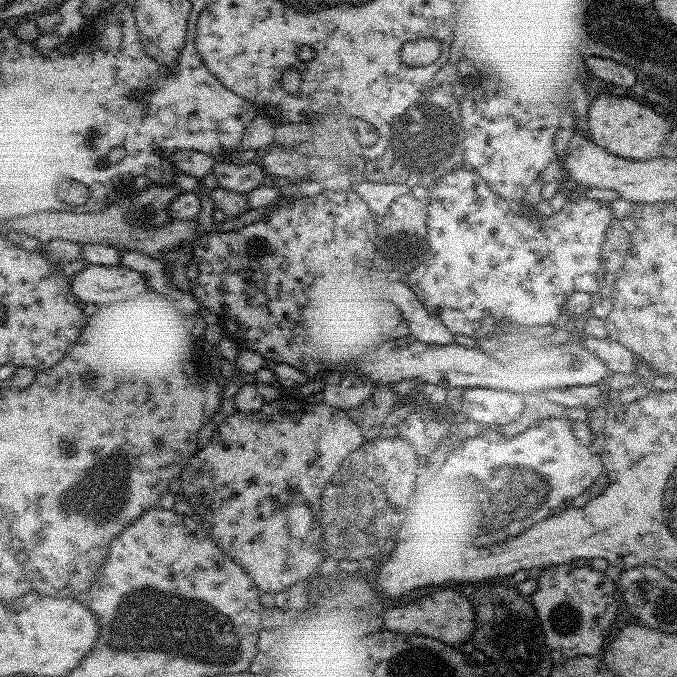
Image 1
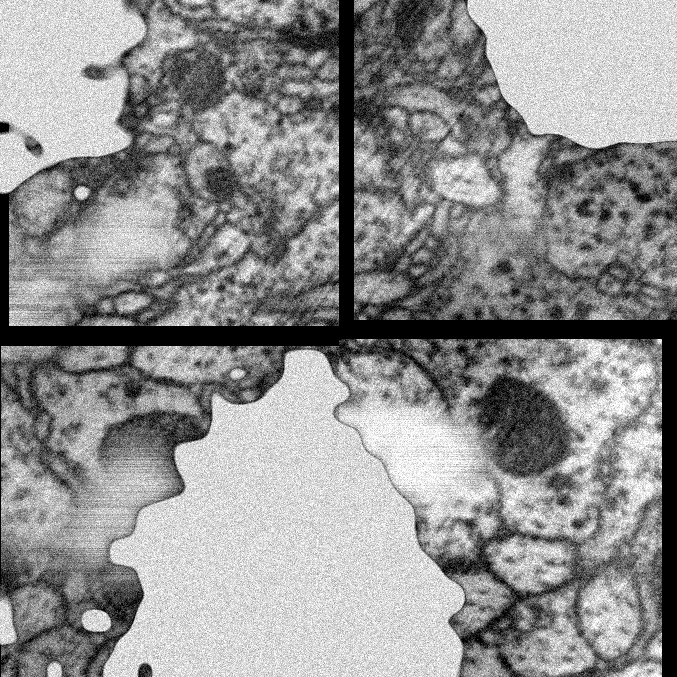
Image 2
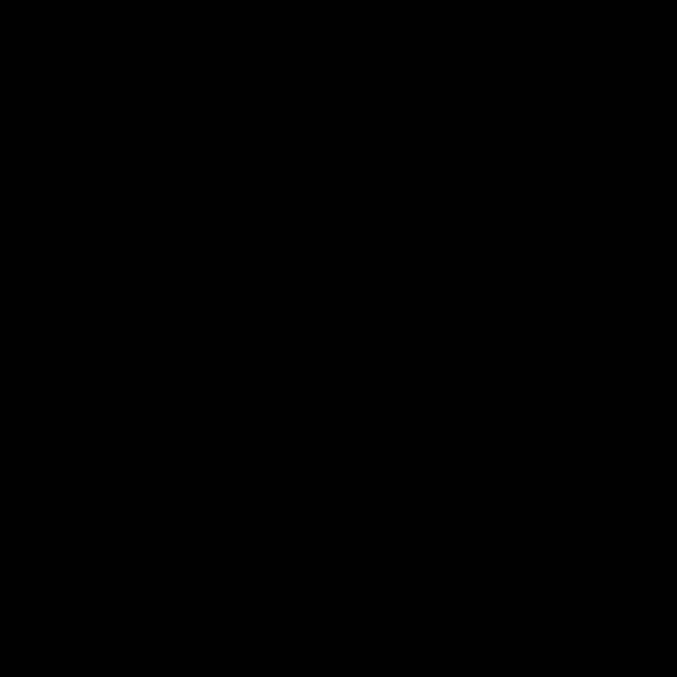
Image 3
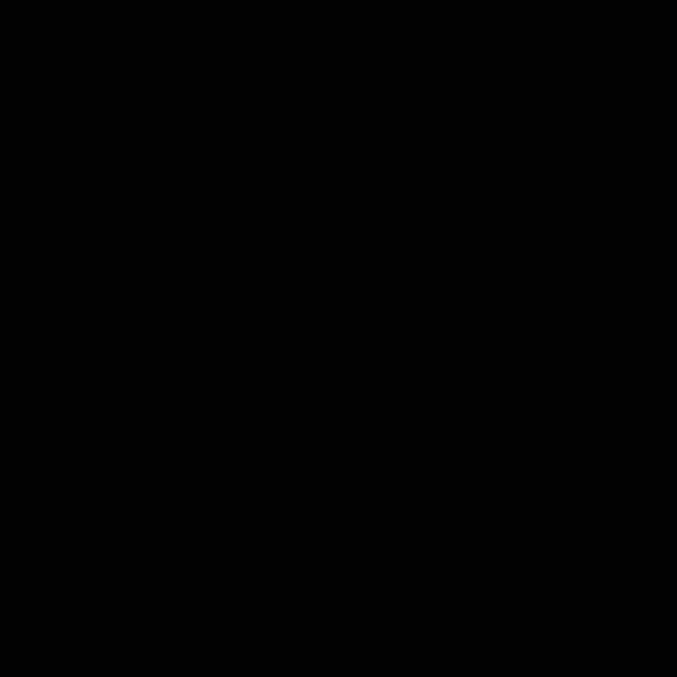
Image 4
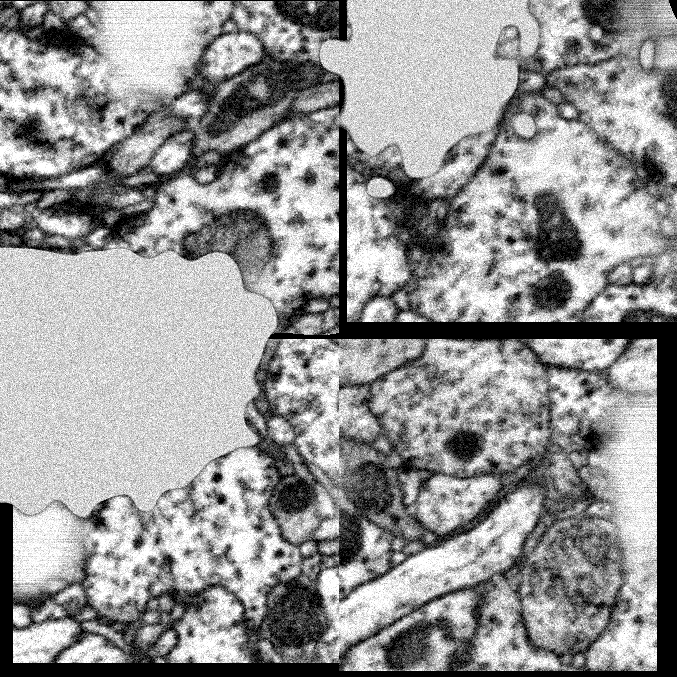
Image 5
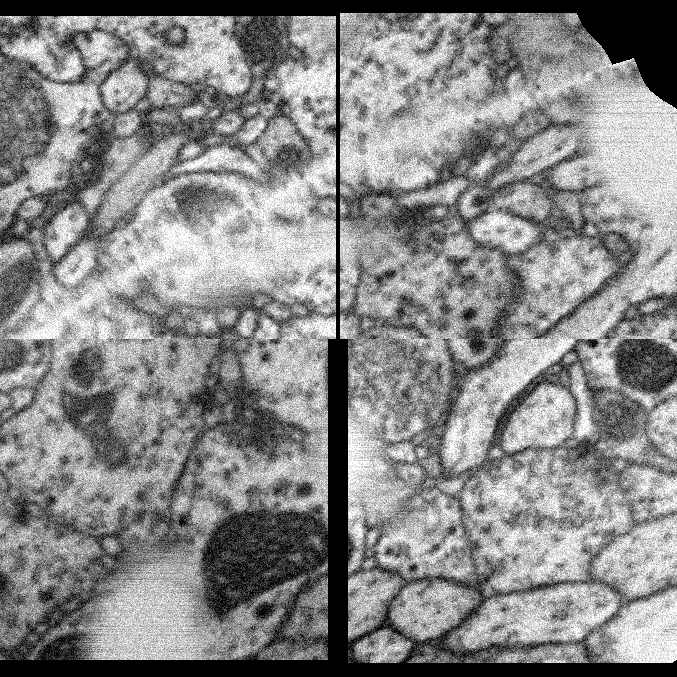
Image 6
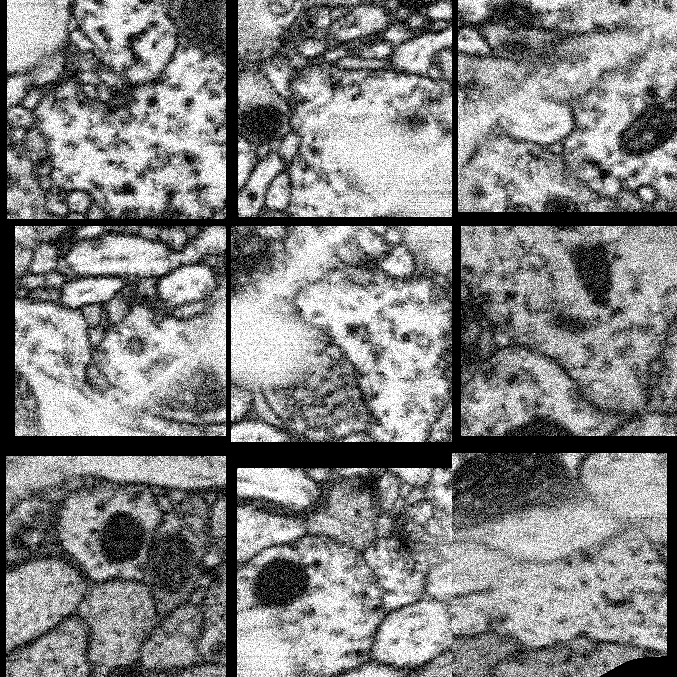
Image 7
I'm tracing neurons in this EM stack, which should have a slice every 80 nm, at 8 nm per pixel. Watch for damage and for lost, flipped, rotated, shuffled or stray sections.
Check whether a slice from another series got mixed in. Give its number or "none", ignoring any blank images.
none

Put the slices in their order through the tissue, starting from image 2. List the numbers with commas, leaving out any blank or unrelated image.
2, 1, 7, 5, 6

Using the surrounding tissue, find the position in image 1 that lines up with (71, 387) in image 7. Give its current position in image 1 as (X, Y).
(628, 489)

